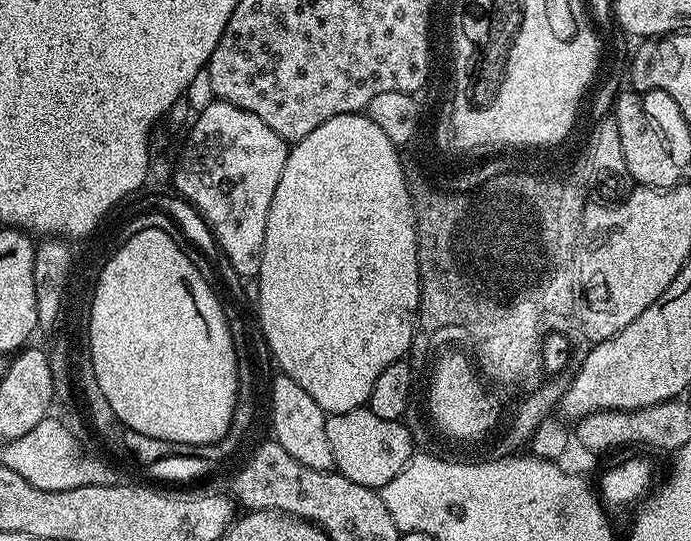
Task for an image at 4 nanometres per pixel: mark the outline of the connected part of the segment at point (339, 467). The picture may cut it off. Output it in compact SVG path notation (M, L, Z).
M366 406L349 412L331 413L326 422L326 438L330 438L330 450L334 450L335 471L350 478L350 482L358 482L358 486L377 490L384 489L406 467L414 455L414 443L406 424L400 420L378 418L378 414L374 414Z

